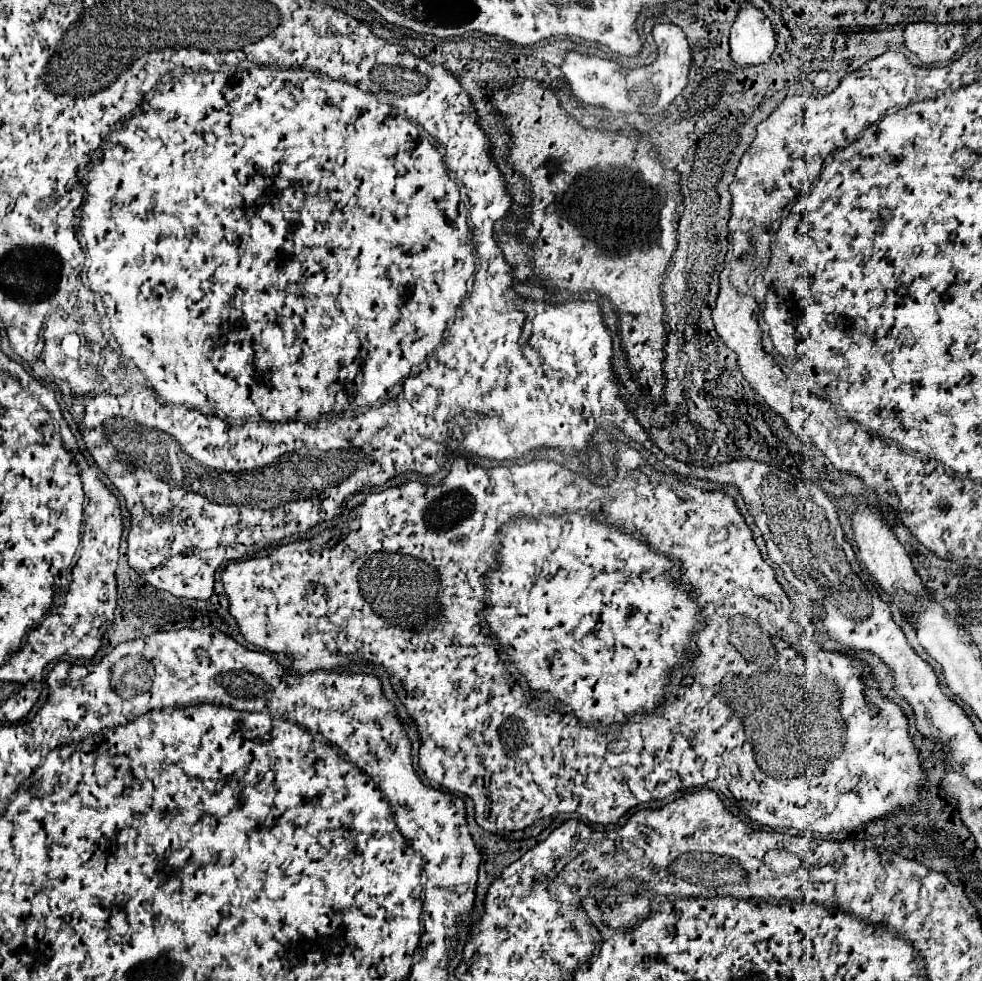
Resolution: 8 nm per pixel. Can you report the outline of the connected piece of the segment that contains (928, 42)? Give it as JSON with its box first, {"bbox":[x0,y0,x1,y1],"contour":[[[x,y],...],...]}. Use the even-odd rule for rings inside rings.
{"bbox":[903,21,959,65],"contour":[[[927,21],[907,23],[903,37],[905,37],[905,47],[927,65],[937,61],[949,61],[953,53],[959,51],[959,49],[941,51],[941,39],[939,39],[939,31],[935,31],[935,23],[927,23]]]}

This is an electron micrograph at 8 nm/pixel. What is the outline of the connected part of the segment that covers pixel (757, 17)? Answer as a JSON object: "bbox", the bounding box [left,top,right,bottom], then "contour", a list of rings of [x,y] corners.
{"bbox":[731,1,775,65],"contour":[[[743,1],[731,27],[731,59],[739,65],[757,65],[769,61],[775,49],[775,31],[767,15],[751,1]]]}

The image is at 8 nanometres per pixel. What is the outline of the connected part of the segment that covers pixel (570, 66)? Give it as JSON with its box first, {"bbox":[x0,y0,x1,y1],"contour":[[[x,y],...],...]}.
{"bbox":[559,23,691,115],"contour":[[[657,23],[653,27],[653,39],[657,43],[657,61],[653,61],[651,65],[643,65],[637,69],[621,69],[617,63],[609,59],[567,51],[559,69],[569,81],[573,93],[583,103],[605,107],[613,113],[657,115],[657,113],[663,113],[669,107],[669,103],[687,85],[691,51],[689,51],[685,33],[673,23]]]}

